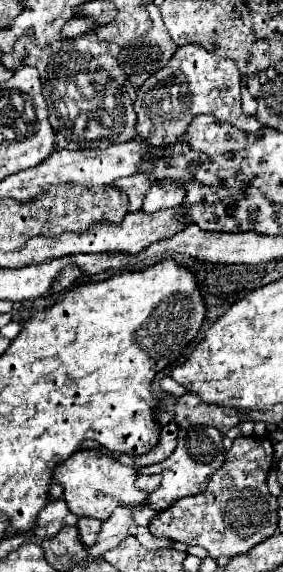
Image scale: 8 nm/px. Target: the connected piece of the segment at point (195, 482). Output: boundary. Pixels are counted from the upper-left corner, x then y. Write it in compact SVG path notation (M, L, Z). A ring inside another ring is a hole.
M197 425L195 429L181 429L179 431L179 445L173 451L171 457L165 461L151 465L149 473L159 473L163 477L161 485L149 495L149 507L155 511L165 511L171 507L175 501L189 497L189 495L199 495L205 491L207 483L211 481L213 473L219 471L225 463L225 447L223 447L223 435L215 427L201 427ZM189 443L189 447L187 447Z

